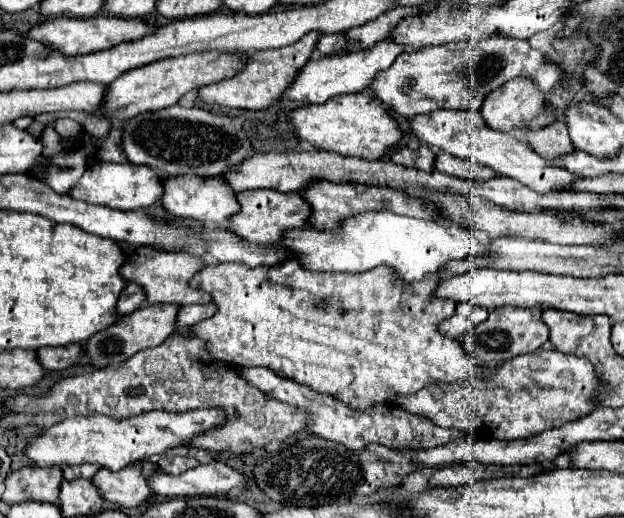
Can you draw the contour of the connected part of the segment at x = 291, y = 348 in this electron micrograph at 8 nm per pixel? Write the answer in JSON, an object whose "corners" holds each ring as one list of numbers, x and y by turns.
{"corners":[[285,260,273,268,247,268,245,264,215,264,215,266,203,266,191,280,189,280,189,286,193,288,199,288,207,294,211,294,213,298,213,304,217,304,217,312,195,324,191,328,191,336,197,336,201,338,205,344,207,344,207,352,213,356,213,358,219,358,223,362,229,362,229,364,237,364,237,366,263,366,263,368,273,368,273,372,277,372,279,376,289,376,291,380,297,380,299,384,307,384,309,388,317,390,317,392,323,392,323,394,329,394,329,396,337,396,343,404,349,404,351,408,355,410,367,410,367,408,373,408,375,404,395,404,399,396,403,394,417,394,421,388,429,386,429,384,453,384,457,380,471,380,471,378,485,378,485,368,483,366,477,366,473,364,473,356,469,356,461,342,449,338,449,336,443,336,437,328,437,324,441,324,441,320,453,316,455,312,455,302,453,300,439,300,439,298,433,298,433,290,437,288,439,284,439,276,431,276,431,278,425,278,417,284,407,284,405,290,401,286,401,282,395,282,393,280,393,272,389,268,373,268,369,272,361,272,361,274,347,274,347,272,311,272,311,270,305,270,299,266,297,260]]}

